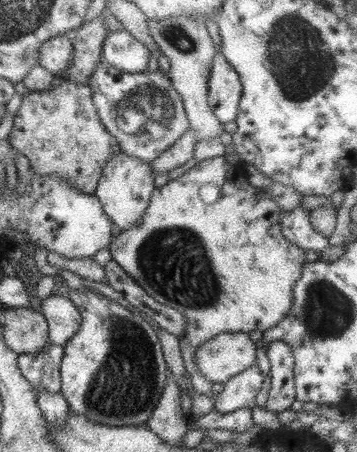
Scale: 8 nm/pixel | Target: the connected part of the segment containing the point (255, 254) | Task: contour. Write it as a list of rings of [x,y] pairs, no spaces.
[[[216,156],[208,158],[198,162],[190,170],[180,175],[176,179],[168,180],[166,185],[154,189],[148,208],[144,210],[144,215],[140,216],[139,222],[132,225],[126,230],[122,230],[121,233],[112,238],[112,241],[108,243],[112,260],[114,260],[128,275],[132,276],[134,281],[137,281],[142,287],[145,288],[156,301],[163,303],[164,305],[173,307],[184,314],[187,319],[187,326],[185,334],[188,337],[182,337],[180,341],[180,349],[182,358],[184,361],[184,367],[190,374],[190,383],[193,385],[195,391],[199,394],[205,394],[214,400],[218,396],[212,390],[212,382],[207,380],[195,363],[195,353],[198,347],[204,344],[206,341],[221,335],[221,333],[250,333],[259,329],[264,332],[266,329],[276,325],[280,319],[284,319],[288,315],[290,307],[292,307],[292,301],[294,301],[294,294],[292,294],[292,287],[298,279],[300,279],[300,273],[302,273],[302,265],[307,262],[306,254],[303,249],[300,249],[298,245],[294,245],[291,241],[288,241],[282,235],[280,225],[280,214],[283,212],[276,202],[269,194],[269,188],[258,189],[248,182],[247,174],[243,168],[243,164],[232,165],[224,158],[224,156]]]

